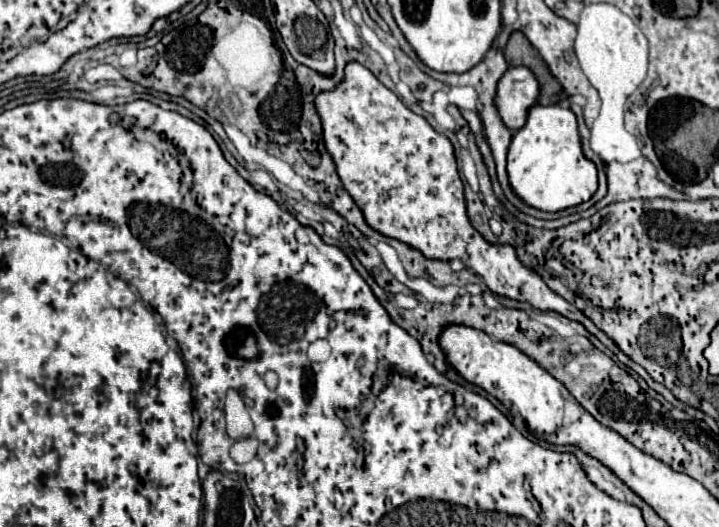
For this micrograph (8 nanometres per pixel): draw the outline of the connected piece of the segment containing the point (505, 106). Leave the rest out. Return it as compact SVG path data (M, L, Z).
M509 68L499 80L495 92L495 106L503 124L515 132L525 126L527 110L539 96L539 82L527 68Z

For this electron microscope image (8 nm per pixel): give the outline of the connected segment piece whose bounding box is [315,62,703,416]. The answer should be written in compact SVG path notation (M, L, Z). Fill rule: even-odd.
M349 62L345 68L345 80L331 92L321 92L315 98L315 106L317 112L321 116L323 122L323 140L327 146L327 152L333 156L335 164L337 164L337 174L345 186L345 190L351 194L351 198L355 200L355 204L361 208L365 222L377 230L383 236L395 238L415 250L419 250L425 258L429 260L455 260L459 258L469 270L473 270L477 276L481 276L481 280L485 282L485 286L493 292L499 294L503 298L511 298L511 300L519 300L519 302L529 302L533 308L537 310L551 310L551 312L559 312L575 322L581 322L595 338L599 338L617 358L621 364L633 368L647 384L649 388L653 388L655 392L659 392L667 402L671 402L673 406L677 406L679 410L685 410L687 414L697 414L701 416L703 412L699 412L697 408L691 408L687 404L683 404L681 400L677 400L663 384L655 382L639 364L635 364L629 356L625 356L619 346L605 334L601 332L583 312L579 312L573 304L569 304L567 300L563 300L559 294L551 292L547 288L547 284L541 280L539 274L535 274L533 270L525 268L519 260L517 254L511 246L503 246L503 244L489 244L467 220L467 212L465 212L465 198L463 198L463 182L459 178L457 172L457 162L455 162L455 152L453 146L449 142L449 138L445 138L443 134L435 132L429 122L411 112L387 86L383 86L365 66L357 64L357 62Z

